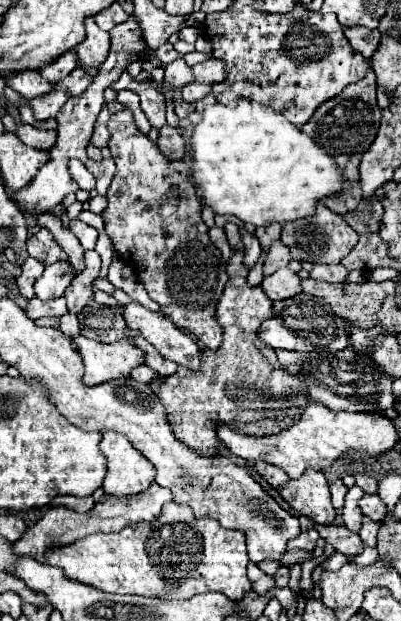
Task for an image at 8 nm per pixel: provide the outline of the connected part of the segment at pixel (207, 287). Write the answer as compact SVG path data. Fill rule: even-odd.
M127 107L109 119L109 133L111 139L107 147L117 171L107 191L109 205L101 217L115 251L119 255L137 255L137 277L149 297L161 305L163 313L177 327L191 331L207 349L221 347L223 331L215 319L215 309L229 275L221 251L207 235L195 189L183 185L181 191L173 195L171 187L175 187L183 175L171 169L169 159L161 155L159 147L137 129L133 113Z

